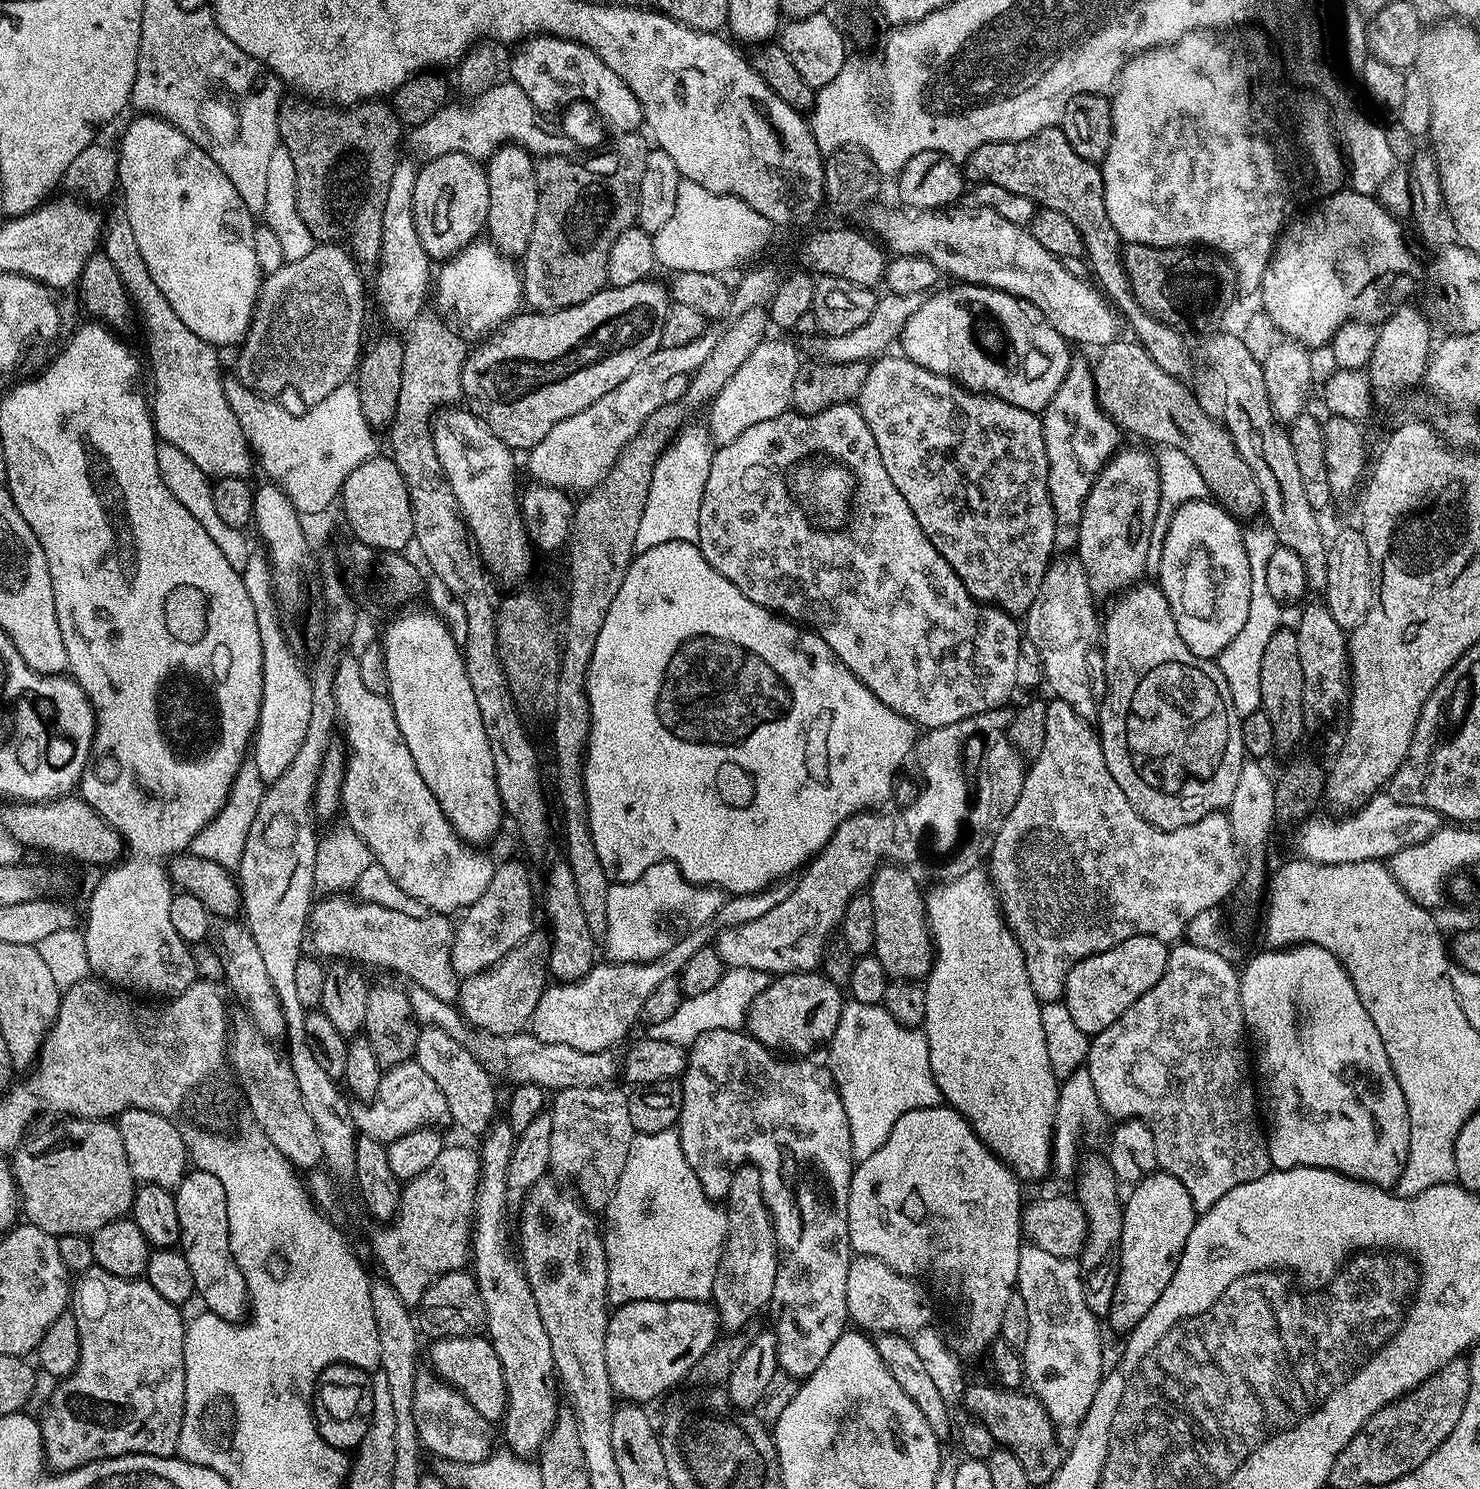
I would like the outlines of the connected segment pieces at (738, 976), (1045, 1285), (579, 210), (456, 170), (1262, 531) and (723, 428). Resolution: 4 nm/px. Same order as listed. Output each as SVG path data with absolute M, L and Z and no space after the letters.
M728 968L718 986L714 986L714 990L681 999L678 1010L674 1010L670 1021L670 1028L673 1028L673 1032L670 1032L671 1039L677 1042L694 1041L710 1030L743 1029L749 1006L754 1002L754 998L758 998L758 994L762 994L762 990L766 990L769 979L767 972L749 968Z
M1035 1246L1021 1247L1016 1282L1026 1302L1026 1314L1030 1314L1030 1338L1022 1349L1024 1378L1060 1430L1079 1428L1106 1372L1098 1318L1086 1306L1083 1281L1075 1259L1046 1254Z
M545 156L536 160L536 181L538 182L538 214L534 218L534 230L530 230L530 242L526 246L522 257L522 300L529 309L537 312L557 312L563 308L570 306L578 306L582 302L586 302L586 298L590 298L594 294L598 294L608 284L608 275L606 274L606 262L610 254L610 246L614 242L614 238L618 238L618 234L622 234L622 230L626 230L624 222L628 220L628 216L608 216L602 214L604 210L604 200L596 200L596 196L586 196L586 204L580 204L582 198L582 186L584 186L584 176L582 172L568 162L567 156Z
M446 154L445 156L439 156L433 160L427 161L421 167L416 174L416 181L414 182L414 226L418 226L418 238L422 238L422 246L426 250L426 254L436 262L443 262L453 256L456 253L462 251L467 244L472 243L473 240L477 239L485 231L488 223L488 207L490 206L490 190L488 189L488 183L486 182L486 174L484 168L475 160L471 160L466 154Z
M1256 523L1248 526L1253 528L1245 527L1242 532L1246 554L1250 558L1250 612L1246 614L1246 622L1243 623L1242 630L1234 634L1230 646L1226 646L1218 657L1220 669L1226 678L1226 686L1230 686L1230 698L1234 702L1234 710L1241 718L1261 711L1262 654L1270 638L1274 638L1274 634L1282 626L1282 620L1280 620L1282 606L1272 597L1270 590L1266 590L1266 562L1278 547L1276 535L1267 523Z
M765 338L738 366L738 371L712 403L707 405L708 420L706 427L713 445L729 444L742 434L742 430L750 430L750 426L758 426L758 422L770 422L770 418L778 418L784 412L789 411L792 403L792 391L794 390L794 374L798 374L802 363L801 357L796 357L796 348L787 344L784 340L772 340Z

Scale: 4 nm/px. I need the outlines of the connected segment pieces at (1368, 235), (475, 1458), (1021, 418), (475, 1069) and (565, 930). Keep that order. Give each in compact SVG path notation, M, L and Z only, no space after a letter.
M1341 190L1321 199L1312 209L1314 209L1313 212L1305 220L1298 221L1293 228L1285 227L1280 233L1272 251L1272 259L1264 268L1264 277L1260 279L1258 289L1259 307L1268 315L1270 322L1276 327L1277 333L1289 341L1303 344L1309 350L1320 348L1323 344L1324 347L1331 345L1333 334L1338 331L1340 325L1347 324L1349 320L1361 320L1363 324L1371 326L1379 325L1387 320L1401 304L1405 303L1409 299L1408 295L1416 288L1416 256L1404 245L1404 228L1396 221L1397 217L1389 212L1375 195Z
M430 1370L419 1371L415 1378L414 1422L421 1445L437 1459L473 1464L487 1460L493 1451L491 1421L482 1418L466 1397Z
M885 354L868 364L866 382L860 390L858 407L866 426L870 426L870 434L874 434L874 442L878 446L878 454L882 458L882 466L886 466L886 474L890 474L890 482L906 498L906 506L918 518L918 526L930 538L934 550L950 562L954 574L966 586L966 590L975 600L982 604L990 604L1013 618L1020 618L1027 613L1034 602L1038 590L1042 587L1042 578L1046 574L1050 559L1053 557L1052 546L1056 542L1058 525L1052 503L1048 497L1048 459L1044 442L1044 422L1035 412L1027 412L1013 404L1007 404L997 396L969 392L962 384L953 383L942 374L934 374L903 354Z
M427 1026L420 1028L414 1062L422 1066L422 1070L430 1074L430 1078L434 1078L442 1098L446 1098L451 1123L456 1123L462 1131L469 1132L470 1135L476 1136L475 1138L483 1137L497 1119L496 1088L492 1085L494 1083L492 1073L468 1051L465 1045L450 1038L446 1030Z
M564 858L548 868L548 877L544 880L544 896L542 892L542 908L548 911L552 919L550 927L550 951L548 953L547 971L552 972L551 979L556 982L581 980L598 963L598 938L590 932L586 917L582 914L581 903L578 902L577 883L574 882L573 871Z

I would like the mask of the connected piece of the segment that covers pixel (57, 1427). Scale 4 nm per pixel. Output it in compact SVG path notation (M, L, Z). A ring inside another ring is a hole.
M93 1267L82 1273L84 1280L74 1288L74 1315L78 1322L78 1334L80 1335L80 1357L78 1366L69 1376L63 1377L60 1384L52 1392L48 1405L44 1408L44 1416L39 1417L40 1433L44 1439L44 1454L49 1469L56 1472L69 1472L80 1468L84 1464L92 1464L96 1460L112 1460L116 1456L167 1456L177 1455L176 1447L182 1430L182 1418L184 1417L184 1399L186 1398L186 1366L184 1365L184 1330L185 1317L180 1317L181 1309L175 1304L166 1302L154 1286L150 1286L147 1280L137 1278L123 1280L114 1274L106 1274L106 1270Z

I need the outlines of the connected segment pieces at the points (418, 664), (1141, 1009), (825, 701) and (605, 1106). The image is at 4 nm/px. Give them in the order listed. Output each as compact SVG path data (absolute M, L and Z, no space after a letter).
M415 608L393 615L396 617L384 628L382 647L386 678L388 679L387 698L392 704L394 718L398 722L398 730L402 730L402 738L406 742L406 750L410 750L410 754L414 758L414 766L418 766L418 774L422 774L422 782L426 782L426 786L430 786L430 794L434 794L434 798L438 798L438 806L442 806L446 818L452 823L458 835L463 838L464 843L473 846L484 846L487 840L495 838L496 831L500 828L500 819L505 819L506 813L504 804L498 794L498 782L494 774L494 757L490 754L490 742L486 738L486 730L482 726L482 714L478 714L478 702L474 698L474 689L470 686L470 678L466 678L466 666L464 665L464 654L461 645L456 644L454 638L450 638L450 630L446 630L443 620L436 615L435 611L428 610L428 612L423 612L422 609Z
M1176 942L1168 949L1168 961L1166 970L1118 1022L1106 1026L1106 1030L1095 1033L1088 1045L1088 1073L1094 1082L1094 1088L1098 1094L1100 1107L1105 1113L1116 1116L1121 1120L1144 1120L1152 1127L1154 1144L1156 1146L1156 1163L1163 1171L1174 1174L1186 1190L1190 1190L1190 1198L1196 1203L1197 1213L1210 1210L1222 1194L1230 1194L1234 1186L1242 1186L1246 1182L1254 1182L1254 1178L1262 1178L1272 1168L1272 1159L1268 1149L1268 1136L1260 1129L1260 1116L1256 1113L1256 1088L1252 1085L1254 1080L1254 1064L1250 1059L1250 1048L1246 1043L1246 1029L1244 1027L1244 1015L1242 1014L1242 1002L1240 1001L1240 972L1230 961L1224 952L1206 950L1202 946L1194 946L1187 942Z
M681 540L662 542L662 546L650 546L650 550L636 552L633 555L632 564L626 570L626 578L622 578L622 586L618 590L614 602L610 602L610 610L606 610L606 622L602 622L602 631L598 633L598 642L594 642L594 654L590 658L590 666L586 677L586 693L590 709L590 727L588 730L588 745L584 754L584 782L589 812L589 828L590 834L593 836L595 852L598 853L602 868L612 884L629 884L638 878L642 878L642 874L646 874L646 870L658 863L659 860L677 861L681 872L697 885L719 886L725 893L738 896L757 892L773 884L775 880L791 877L793 874L799 873L811 861L812 857L824 849L826 842L830 842L834 830L838 830L838 826L842 826L842 822L846 822L846 818L856 816L871 806L877 805L874 803L882 799L883 796L891 794L892 779L895 778L896 771L903 766L904 759L907 756L909 759L913 755L918 739L917 725L913 724L911 720L907 720L902 714L890 710L890 706L883 704L836 657L834 650L830 650L830 646L826 646L826 642L817 632L805 630L801 625L771 612L768 608L758 606L758 602L750 602L750 598L746 598L746 594L742 594L742 590L738 590L738 586L734 586L734 582L722 578L722 574L718 574L718 570L714 570L714 566L710 566L710 562L706 562L706 558L700 552L699 543L691 544Z
M616 1086L603 1088L562 1088L555 1093L556 1101L551 1101L552 1129L550 1130L550 1168L561 1172L568 1180L576 1183L574 1192L589 1210L607 1209L610 1198L622 1178L622 1166L630 1154L630 1142L634 1129L630 1122L628 1096L620 1093Z

